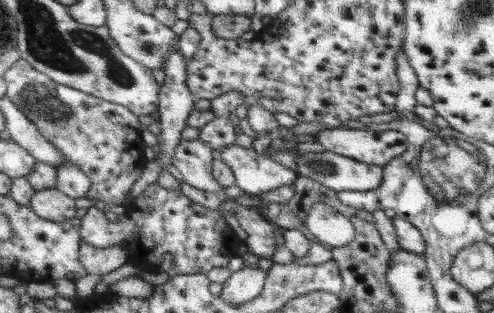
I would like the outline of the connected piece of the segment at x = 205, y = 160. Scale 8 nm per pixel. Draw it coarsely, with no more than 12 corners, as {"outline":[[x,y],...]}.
{"outline":[[200,137],[183,140],[174,165],[183,181],[230,201],[215,177],[218,154]]}

